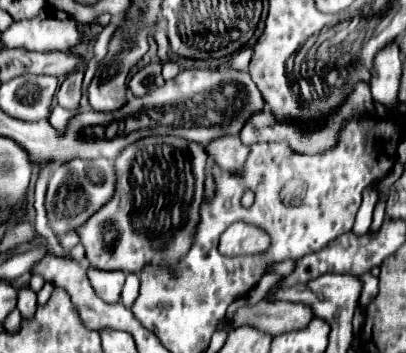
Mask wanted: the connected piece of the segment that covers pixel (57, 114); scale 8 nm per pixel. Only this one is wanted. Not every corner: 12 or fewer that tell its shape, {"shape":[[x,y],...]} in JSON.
{"shape":[[55,106],[49,122],[63,132],[69,120],[78,113]]}

